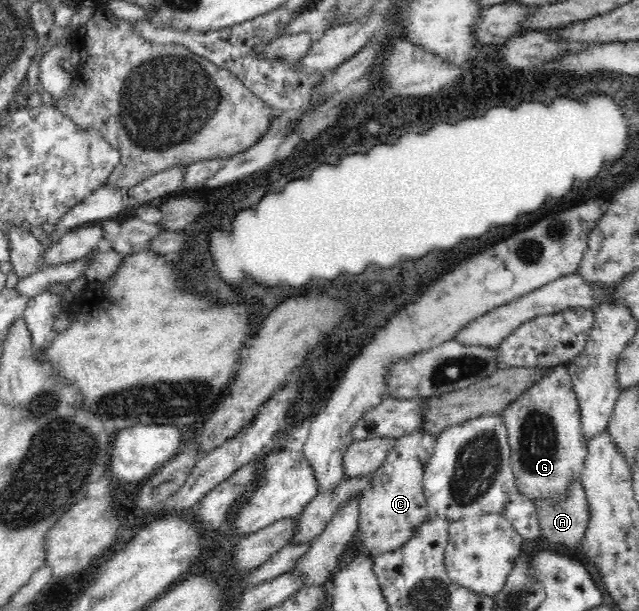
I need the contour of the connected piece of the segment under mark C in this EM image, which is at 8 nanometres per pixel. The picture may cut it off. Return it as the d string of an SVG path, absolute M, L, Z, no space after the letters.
M413 430L395 439L387 458L375 470L374 479L360 498L358 535L364 551L372 558L399 550L409 538L413 538L418 526L428 517L427 499L423 494L423 476L431 460L436 436L429 432Z

